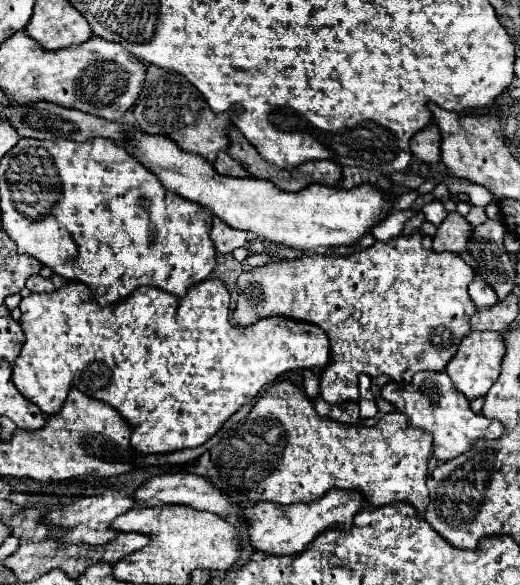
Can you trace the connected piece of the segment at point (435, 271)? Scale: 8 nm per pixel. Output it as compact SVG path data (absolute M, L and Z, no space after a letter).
M414 232L412 236L398 236L390 242L376 242L374 246L354 252L352 256L328 256L328 254L304 254L298 260L274 260L268 262L260 268L252 268L248 272L242 272L238 276L236 282L236 292L238 292L238 300L236 300L236 310L232 314L234 322L238 326L250 326L256 324L260 318L272 318L272 316L282 316L288 320L296 320L296 322L308 322L308 324L316 324L320 326L328 338L330 338L330 352L332 352L332 362L330 366L320 374L320 392L322 398L328 404L344 404L344 402L356 402L358 400L358 374L364 372L368 376L380 376L386 374L390 376L394 382L398 384L408 384L412 380L412 376L416 372L422 370L430 370L430 372L442 372L446 368L446 364L450 362L450 358L456 354L460 342L464 340L464 336L468 336L470 332L470 316L476 312L476 306L472 304L470 296L468 296L468 284L474 280L474 270L470 264L466 264L460 256L452 254L452 252L444 252L444 254L436 254L432 250L432 238L422 236L420 232Z

